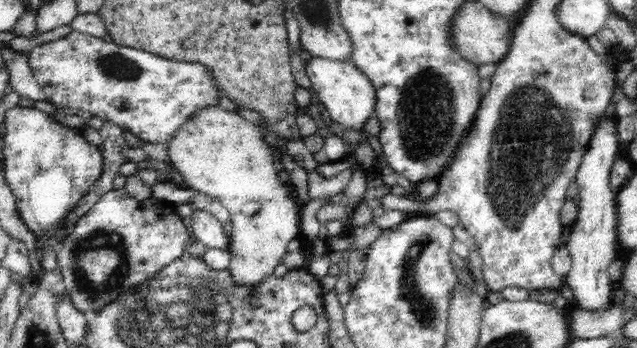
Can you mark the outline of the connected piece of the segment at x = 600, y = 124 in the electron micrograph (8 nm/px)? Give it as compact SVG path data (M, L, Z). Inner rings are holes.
M604 111L595 122L592 138L586 146L586 152L577 170L575 183L578 185L576 203L578 205L578 217L572 226L569 240L563 244L570 257L572 267L565 277L565 283L572 289L576 296L576 302L580 309L601 312L612 305L612 279L607 268L618 250L617 230L618 220L615 208L616 193L610 186L610 172L614 166L614 160L620 152L620 140L618 139L617 118L606 116Z

